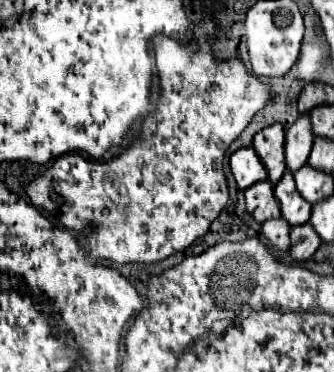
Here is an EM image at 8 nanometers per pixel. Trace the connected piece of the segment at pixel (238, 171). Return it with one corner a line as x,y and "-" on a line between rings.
252,147
240,149
230,157
230,171
240,189
248,189
252,183
268,179
268,173
264,171
260,159
256,159
256,151
252,151

